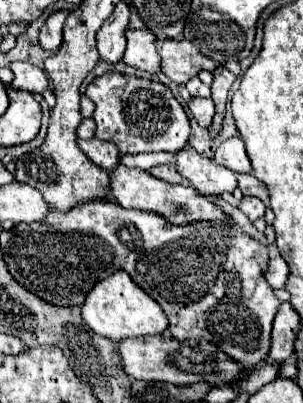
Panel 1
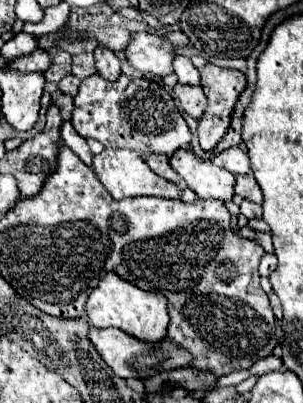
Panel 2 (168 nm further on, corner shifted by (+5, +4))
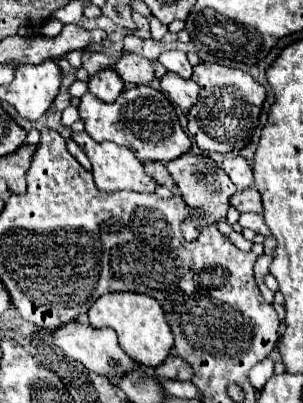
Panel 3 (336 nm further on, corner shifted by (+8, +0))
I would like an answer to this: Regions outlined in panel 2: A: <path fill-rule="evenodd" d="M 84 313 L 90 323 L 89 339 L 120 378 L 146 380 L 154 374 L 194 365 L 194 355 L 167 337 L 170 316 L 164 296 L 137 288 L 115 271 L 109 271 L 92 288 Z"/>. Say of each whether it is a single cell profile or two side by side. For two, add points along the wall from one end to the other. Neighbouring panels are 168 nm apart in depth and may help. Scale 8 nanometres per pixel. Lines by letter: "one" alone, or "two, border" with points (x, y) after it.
A: two, border (90, 327), (118, 327), (144, 341), (150, 342), (156, 341), (163, 336), (166, 337)

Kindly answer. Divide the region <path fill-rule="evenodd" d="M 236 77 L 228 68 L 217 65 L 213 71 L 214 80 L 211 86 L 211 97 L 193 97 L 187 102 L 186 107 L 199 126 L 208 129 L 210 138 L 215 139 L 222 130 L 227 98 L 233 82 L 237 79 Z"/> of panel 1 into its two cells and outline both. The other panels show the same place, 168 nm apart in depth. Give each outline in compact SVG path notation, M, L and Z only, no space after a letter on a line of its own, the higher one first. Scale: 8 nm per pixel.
M217 65L213 71L213 84L211 86L211 99L215 105L215 114L212 117L212 124L208 127L210 138L215 139L222 130L222 121L226 113L226 102L229 91L237 76L232 74L223 65Z
M193 97L190 98L187 102L186 106L194 119L198 122L199 126L202 128L208 129L212 124L212 117L215 114L215 105L212 101L211 97L209 98L201 98L201 97Z

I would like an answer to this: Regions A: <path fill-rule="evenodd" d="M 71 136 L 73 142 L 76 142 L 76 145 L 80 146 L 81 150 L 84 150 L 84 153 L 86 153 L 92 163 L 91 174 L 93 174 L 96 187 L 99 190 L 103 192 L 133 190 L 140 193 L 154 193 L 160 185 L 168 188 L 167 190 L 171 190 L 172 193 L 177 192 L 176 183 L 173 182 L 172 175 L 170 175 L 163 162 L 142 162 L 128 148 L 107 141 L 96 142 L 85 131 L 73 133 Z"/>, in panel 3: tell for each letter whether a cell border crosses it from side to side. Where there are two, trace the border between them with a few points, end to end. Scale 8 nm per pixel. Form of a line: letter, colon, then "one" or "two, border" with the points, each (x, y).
A: two, border (143, 162), (143, 170), (159, 184)

